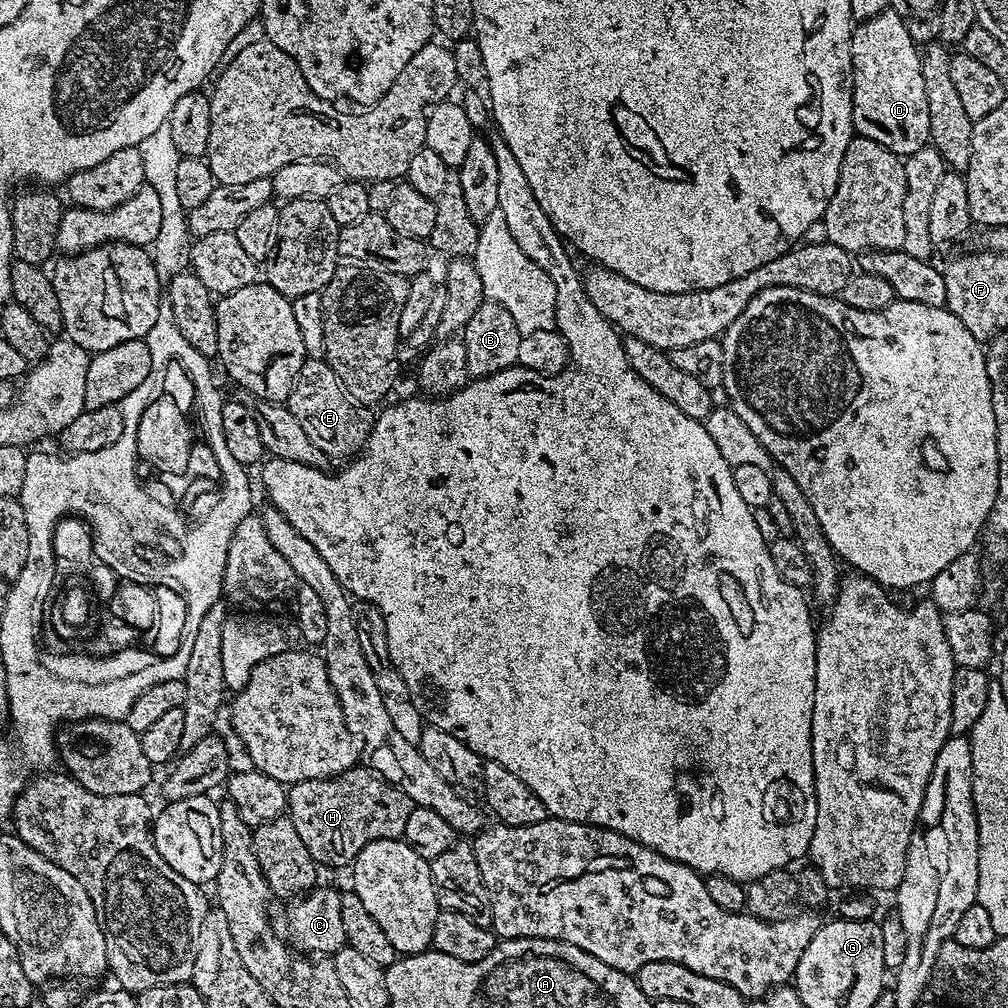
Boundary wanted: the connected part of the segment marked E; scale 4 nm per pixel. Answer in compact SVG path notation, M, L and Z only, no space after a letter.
M305 359L300 379L286 401L287 408L296 416L302 429L306 430L310 441L320 446L330 457L355 457L368 443L372 432L374 416L370 414L371 409L360 404L358 398L346 390L342 378L338 378L334 369L328 367L327 359L312 359Z

